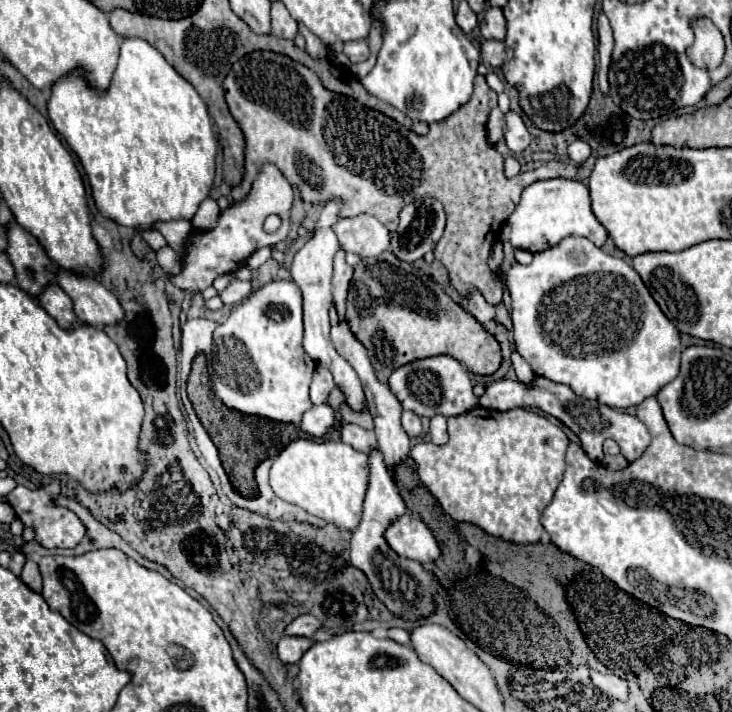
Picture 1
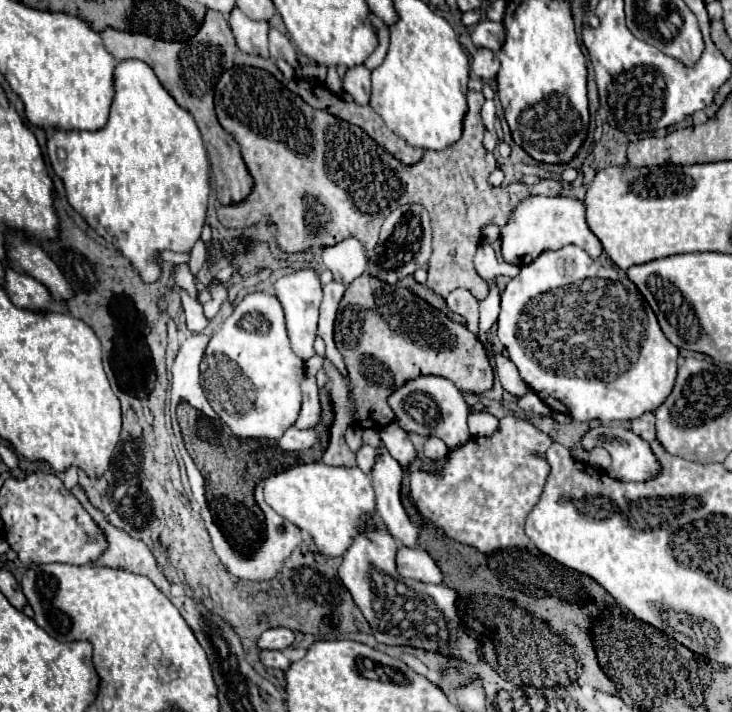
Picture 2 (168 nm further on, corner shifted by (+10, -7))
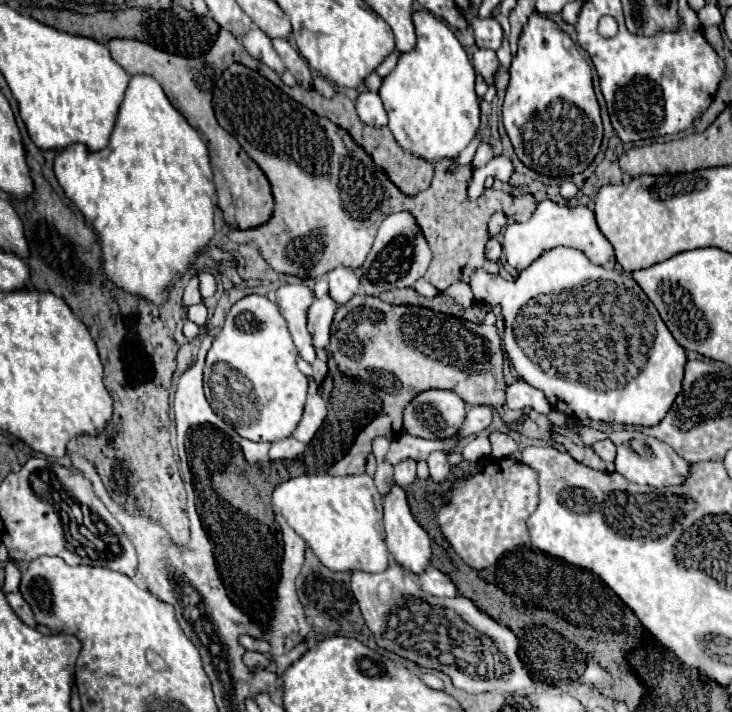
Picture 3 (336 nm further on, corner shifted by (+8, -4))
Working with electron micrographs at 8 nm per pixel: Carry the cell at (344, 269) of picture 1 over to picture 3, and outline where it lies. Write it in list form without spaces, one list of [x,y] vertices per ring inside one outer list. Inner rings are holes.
[[[326,296],[324,300],[314,300],[306,312],[308,320],[308,332],[312,336],[312,346],[318,350],[318,346],[328,346],[330,342],[330,324],[336,312],[336,304],[332,304],[332,298]]]

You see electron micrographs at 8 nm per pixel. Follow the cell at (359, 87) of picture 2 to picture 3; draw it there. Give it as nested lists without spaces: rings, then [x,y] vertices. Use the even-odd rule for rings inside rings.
[[[364,90],[360,92],[358,100],[356,100],[356,110],[358,110],[358,116],[364,124],[368,126],[386,126],[388,124],[388,116],[386,116],[386,110],[382,106],[382,100],[376,92],[370,92],[370,90]]]

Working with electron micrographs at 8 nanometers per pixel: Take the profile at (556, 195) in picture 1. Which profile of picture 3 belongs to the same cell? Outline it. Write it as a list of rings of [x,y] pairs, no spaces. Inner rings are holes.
[[[542,200],[536,206],[536,212],[532,214],[530,220],[514,222],[514,224],[506,226],[504,242],[502,242],[508,264],[518,272],[526,270],[538,256],[542,256],[544,252],[548,252],[556,246],[576,248],[576,250],[584,252],[590,258],[592,264],[598,264],[598,266],[604,266],[614,256],[612,244],[600,232],[598,224],[596,224],[596,218],[594,218],[594,212],[588,206],[568,208],[568,206],[562,206],[562,204],[554,204],[552,200]]]

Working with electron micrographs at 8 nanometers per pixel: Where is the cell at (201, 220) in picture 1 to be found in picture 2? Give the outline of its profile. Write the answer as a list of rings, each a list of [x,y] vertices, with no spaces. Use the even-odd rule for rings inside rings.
[[[198,239],[196,245],[192,247],[192,253],[190,253],[190,261],[188,261],[190,271],[196,275],[204,263],[206,263],[206,245],[202,239]]]

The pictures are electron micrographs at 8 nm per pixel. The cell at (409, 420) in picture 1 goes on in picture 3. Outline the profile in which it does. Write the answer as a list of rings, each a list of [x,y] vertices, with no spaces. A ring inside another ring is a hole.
[[[404,460],[394,466],[394,484],[400,488],[408,488],[416,480],[416,462]]]

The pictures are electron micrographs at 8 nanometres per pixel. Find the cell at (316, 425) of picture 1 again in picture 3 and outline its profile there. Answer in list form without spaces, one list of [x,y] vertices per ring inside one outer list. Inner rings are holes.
[[[284,438],[280,442],[274,442],[270,452],[272,452],[272,460],[294,460],[304,454],[304,444],[300,444],[294,438]]]

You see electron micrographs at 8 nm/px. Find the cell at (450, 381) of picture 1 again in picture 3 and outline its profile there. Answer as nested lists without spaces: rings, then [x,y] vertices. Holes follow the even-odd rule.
[[[428,390],[404,410],[404,432],[418,438],[450,438],[466,416],[466,404],[450,390]]]

